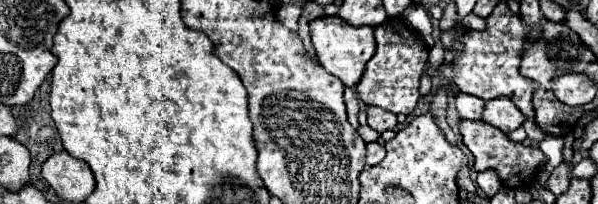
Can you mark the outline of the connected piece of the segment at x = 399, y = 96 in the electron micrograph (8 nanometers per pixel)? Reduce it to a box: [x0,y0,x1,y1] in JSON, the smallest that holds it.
[356,23,428,115]

